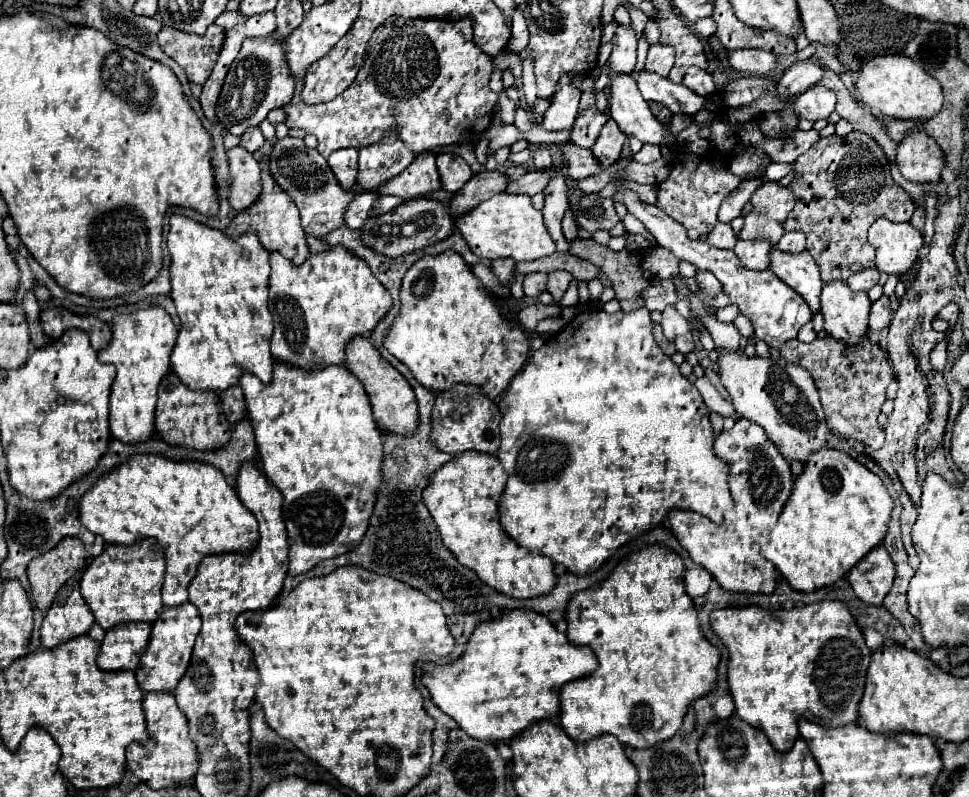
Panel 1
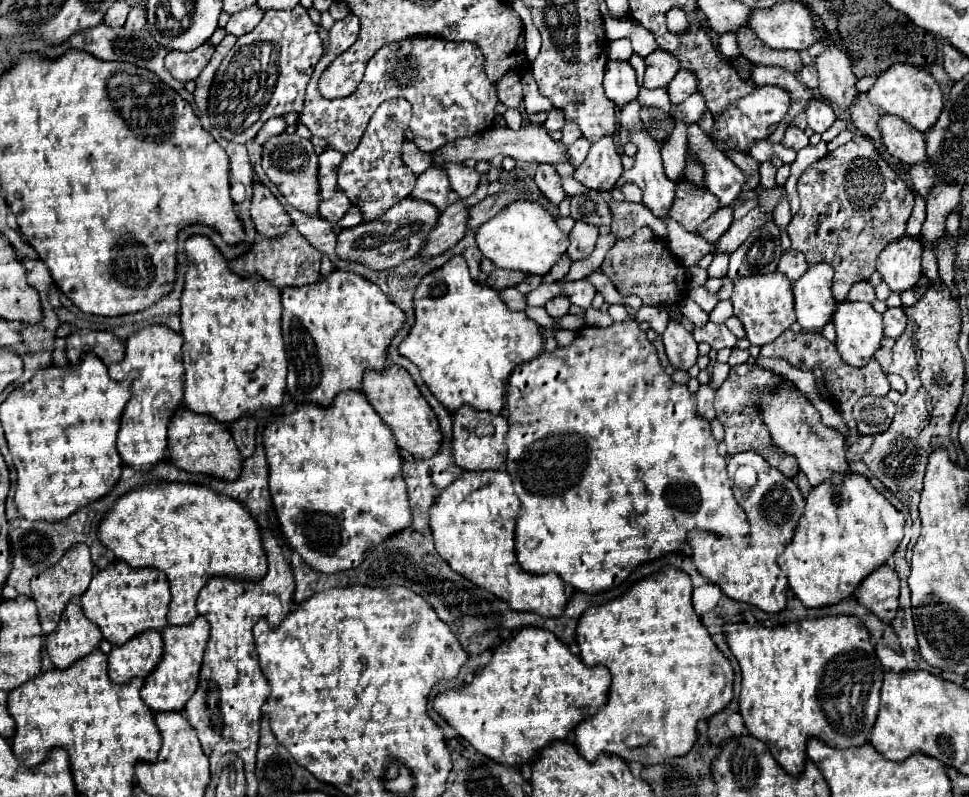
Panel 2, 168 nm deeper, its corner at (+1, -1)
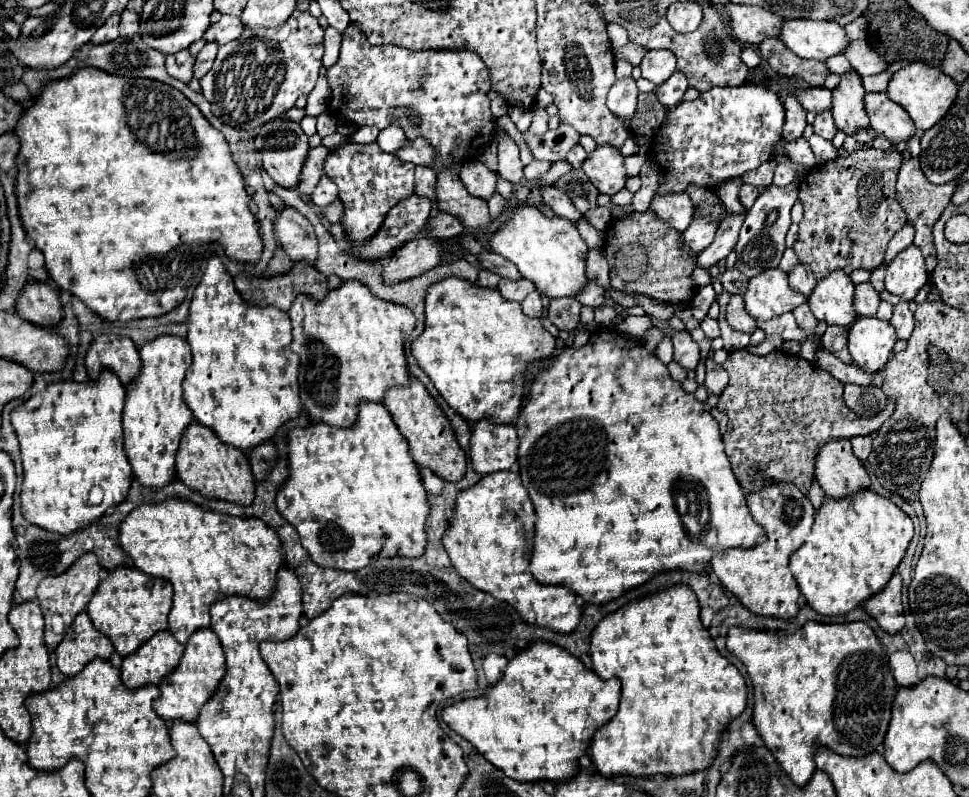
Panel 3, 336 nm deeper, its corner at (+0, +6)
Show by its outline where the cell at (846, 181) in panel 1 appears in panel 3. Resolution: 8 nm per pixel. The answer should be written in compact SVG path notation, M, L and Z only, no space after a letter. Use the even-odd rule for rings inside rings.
M860 149L846 159L834 159L810 169L798 183L800 201L804 203L804 217L798 223L798 239L794 243L794 253L802 263L808 263L816 279L828 275L834 269L842 269L848 275L854 269L876 269L884 265L884 255L890 239L906 225L906 215L900 203L896 203L896 177L902 165L900 151L880 151L880 149Z

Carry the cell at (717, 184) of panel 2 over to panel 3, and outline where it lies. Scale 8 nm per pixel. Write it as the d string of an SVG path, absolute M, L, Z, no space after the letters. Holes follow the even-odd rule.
M742 185L742 187L740 187L738 199L740 199L740 203L744 205L744 209L750 209L752 203L756 201L756 197L758 197L758 189L756 189L754 185Z

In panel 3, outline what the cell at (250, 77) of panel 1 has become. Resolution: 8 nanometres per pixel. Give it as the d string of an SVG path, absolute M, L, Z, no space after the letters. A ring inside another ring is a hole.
M296 9L288 17L288 21L282 23L280 27L266 27L256 31L246 29L238 39L222 45L218 49L212 69L200 79L202 95L212 105L212 113L230 127L236 127L246 133L258 131L270 119L276 119L284 111L292 109L298 97L308 95L314 89L322 65L322 55L324 55L324 29L320 27L318 19L312 17L308 11Z

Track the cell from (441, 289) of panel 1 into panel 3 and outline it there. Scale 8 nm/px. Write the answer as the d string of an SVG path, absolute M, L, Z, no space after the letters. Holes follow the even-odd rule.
M454 275L430 285L424 303L426 327L422 335L412 341L412 355L430 377L434 387L466 421L478 421L484 415L490 415L496 423L512 423L512 419L520 413L528 365L534 361L550 359L556 349L556 339L540 325L538 319L524 315L520 303L506 301L498 289L476 287L474 283L468 283L468 279Z

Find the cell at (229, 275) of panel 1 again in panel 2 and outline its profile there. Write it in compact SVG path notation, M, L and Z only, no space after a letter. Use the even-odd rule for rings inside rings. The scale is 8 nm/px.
M191 236L185 242L185 248L189 254L189 268L187 268L185 290L183 290L183 298L181 298L181 336L185 340L183 364L185 364L185 406L187 406L187 410L195 410L195 414L207 414L207 416L215 418L217 422L221 422L225 428L231 428L245 414L255 416L259 410L273 412L275 408L279 408L283 404L285 376L287 376L287 358L285 358L285 344L283 344L283 334L281 334L281 294L279 294L279 290L271 290L271 286L267 286L267 282L255 282L251 278L239 278L237 274L231 274L227 260L205 236Z

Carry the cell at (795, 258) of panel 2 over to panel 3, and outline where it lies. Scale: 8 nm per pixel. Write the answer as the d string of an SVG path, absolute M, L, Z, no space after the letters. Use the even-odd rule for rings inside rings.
M798 263L788 273L788 281L790 281L790 287L800 291L802 295L810 295L814 285L816 285L816 277L812 275L812 271L808 271L808 267L804 267L804 263Z

